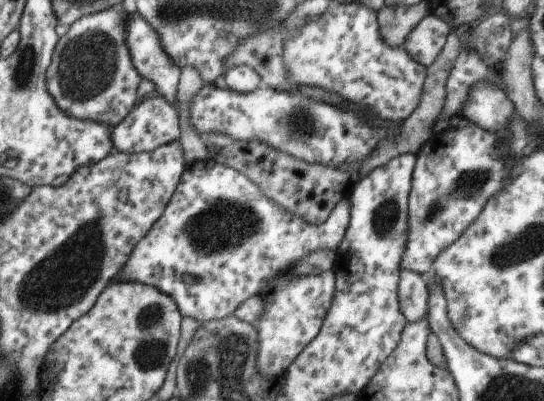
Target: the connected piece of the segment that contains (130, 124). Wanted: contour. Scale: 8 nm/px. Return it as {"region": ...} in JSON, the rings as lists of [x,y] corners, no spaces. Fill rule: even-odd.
{"region":[[[155,94],[132,108],[129,115],[112,129],[110,138],[114,151],[124,154],[138,154],[152,152],[162,145],[178,141],[179,136],[180,117],[178,111],[161,95]]]}

